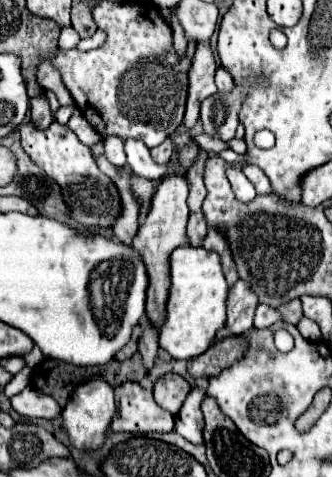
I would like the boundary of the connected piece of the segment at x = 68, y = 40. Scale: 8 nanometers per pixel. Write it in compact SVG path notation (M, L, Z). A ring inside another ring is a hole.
M71 26L61 28L59 48L61 50L71 50L71 48L77 48L77 44L79 44L79 34L75 34L75 28L71 28Z

